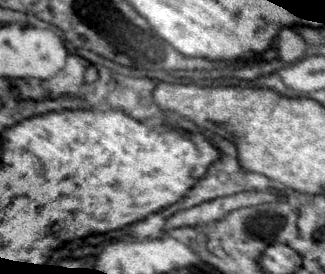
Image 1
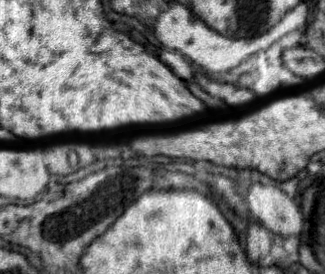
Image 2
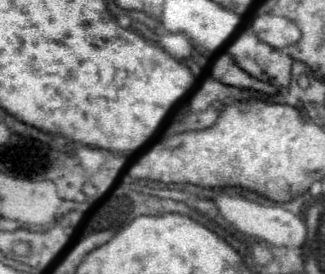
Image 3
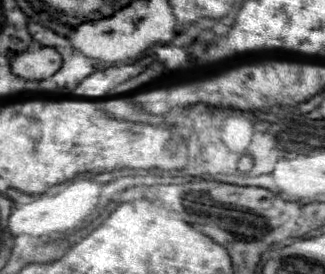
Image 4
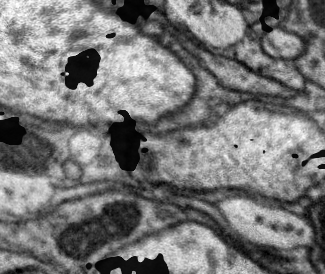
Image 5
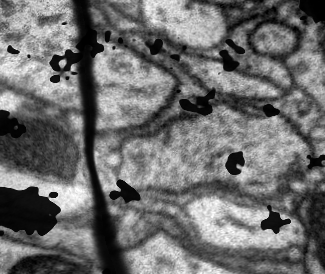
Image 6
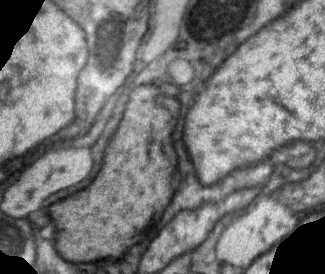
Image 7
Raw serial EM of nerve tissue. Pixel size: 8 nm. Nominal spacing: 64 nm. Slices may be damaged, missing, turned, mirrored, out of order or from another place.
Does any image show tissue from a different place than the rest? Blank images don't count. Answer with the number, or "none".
none

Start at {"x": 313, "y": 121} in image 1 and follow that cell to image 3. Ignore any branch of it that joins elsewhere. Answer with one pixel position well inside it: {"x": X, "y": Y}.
{"x": 275, "y": 150}

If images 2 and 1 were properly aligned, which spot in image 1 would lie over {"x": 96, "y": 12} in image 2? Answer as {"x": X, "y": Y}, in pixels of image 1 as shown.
{"x": 44, "y": 254}

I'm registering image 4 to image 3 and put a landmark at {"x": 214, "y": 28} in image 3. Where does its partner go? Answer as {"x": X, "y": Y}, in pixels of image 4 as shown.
{"x": 123, "y": 36}

